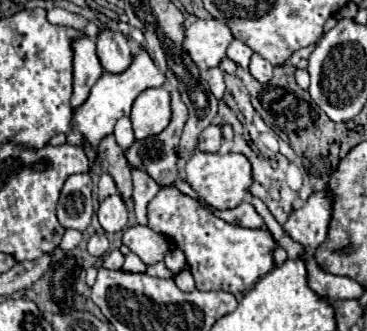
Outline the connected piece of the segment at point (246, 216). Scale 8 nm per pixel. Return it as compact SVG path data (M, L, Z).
M200 201L200 205L202 207L206 207L210 213L214 213L216 217L220 217L220 219L224 219L226 223L230 223L230 225L240 225L240 227L262 227L262 217L256 213L256 209L250 205L250 203L240 203L238 207L234 207L234 209L224 209L224 211L220 211L220 209L214 209L214 207L210 207L208 203L204 203L204 201Z

